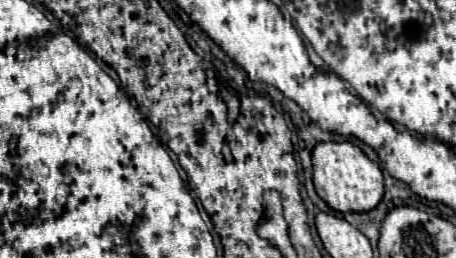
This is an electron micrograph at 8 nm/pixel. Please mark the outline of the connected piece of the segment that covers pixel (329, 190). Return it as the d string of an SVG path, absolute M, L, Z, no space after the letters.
M318 143L312 151L314 187L322 201L340 213L368 213L384 195L384 177L376 163L372 163L360 147L344 143Z

